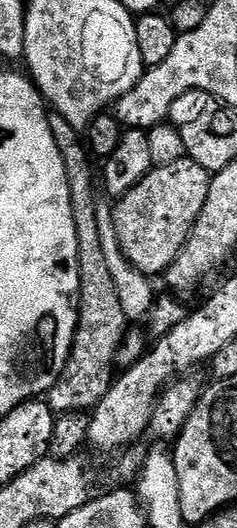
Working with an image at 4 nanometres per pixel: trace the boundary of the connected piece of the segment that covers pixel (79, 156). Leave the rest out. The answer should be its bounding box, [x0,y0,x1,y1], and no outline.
[46,111,126,415]

